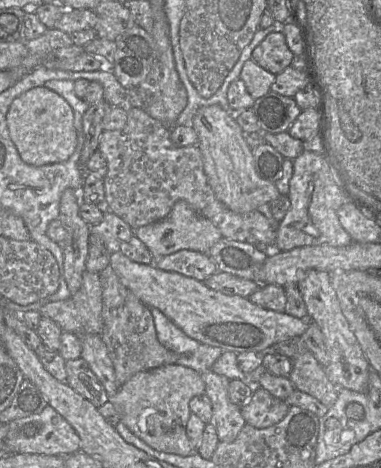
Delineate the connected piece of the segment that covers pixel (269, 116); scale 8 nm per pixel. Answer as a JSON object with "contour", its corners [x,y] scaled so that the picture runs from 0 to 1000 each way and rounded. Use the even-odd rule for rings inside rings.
{"contour":[[[709,192],[667,216],[661,237],[672,246],[690,284],[753,282],[793,235],[764,207]]]}

